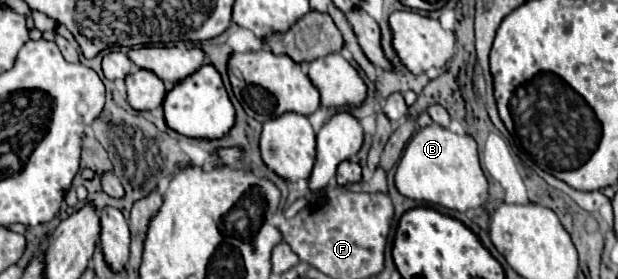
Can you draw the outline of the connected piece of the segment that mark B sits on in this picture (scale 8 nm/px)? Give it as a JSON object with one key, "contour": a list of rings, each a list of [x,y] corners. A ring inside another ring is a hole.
{"contour":[[[438,124],[422,128],[406,144],[396,166],[396,188],[412,200],[440,204],[460,212],[480,208],[488,200],[488,180],[480,168],[474,138],[468,134],[458,136]]]}

